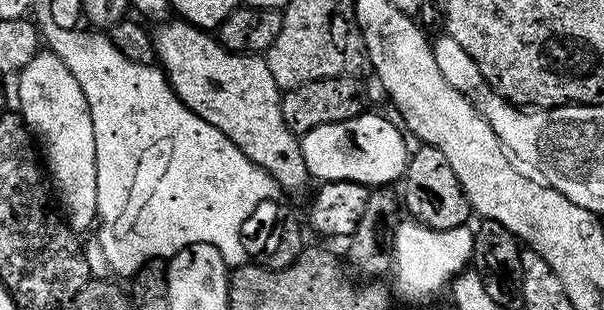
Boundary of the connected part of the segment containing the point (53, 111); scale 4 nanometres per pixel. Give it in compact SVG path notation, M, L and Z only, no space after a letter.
M50 50L36 51L31 61L18 72L17 80L17 108L34 139L42 145L45 168L53 181L53 192L61 215L71 229L83 234L97 220L97 158L93 142L93 118L89 114L89 102L85 102L81 82L73 78L69 66L65 66L65 62Z

